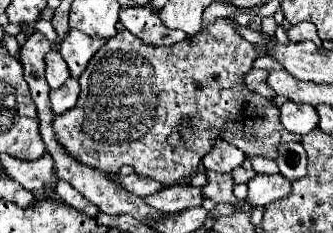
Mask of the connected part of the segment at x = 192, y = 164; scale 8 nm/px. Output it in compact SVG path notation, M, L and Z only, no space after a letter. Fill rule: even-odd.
M231 17L217 19L209 31L201 31L171 47L145 45L135 35L129 35L129 31L119 31L105 43L105 47L97 51L97 55L93 55L87 69L81 73L81 93L77 105L53 119L57 141L73 159L85 163L87 167L105 173L119 173L123 165L131 165L135 173L151 177L163 185L175 185L189 179L201 165L203 155L209 151L215 139L229 141L245 155L265 155L275 159L279 143L299 141L301 137L285 131L279 121L279 109L269 99L253 95L245 89L243 75L253 69L257 49L235 31L233 23L235 21ZM181 117L191 119L189 129L181 131ZM173 131L183 135L183 143L179 147L171 147L167 143L167 137Z

